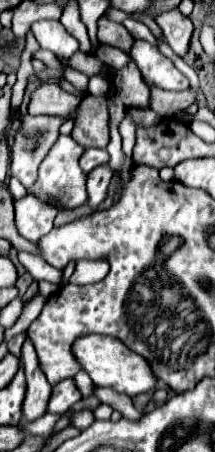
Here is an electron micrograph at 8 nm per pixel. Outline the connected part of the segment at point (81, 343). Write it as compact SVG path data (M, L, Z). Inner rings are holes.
M102 334L82 336L74 344L74 356L78 358L78 362L88 372L88 376L92 378L94 384L108 386L126 396L150 392L156 384L156 376L154 376L154 370L150 368L150 364L146 364L146 360L142 360L142 356L138 356L134 350L126 348L126 344L122 344L122 340L118 340L118 338L102 336Z

